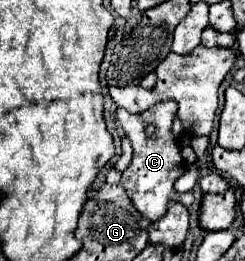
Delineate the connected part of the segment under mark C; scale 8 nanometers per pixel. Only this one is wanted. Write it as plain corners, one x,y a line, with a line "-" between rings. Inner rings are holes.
173,100
159,102
159,104
151,106
149,110
141,112
141,114
131,114
131,112
121,110
121,108
117,110
117,120
123,126
125,136
131,140
131,146
133,146
133,160
127,166
127,170
123,172
121,186
125,188
127,196
133,202
133,206
151,222
165,216
167,204
171,200
181,202
185,208
189,208
195,200
193,192
177,194
175,188
173,188
175,180
179,176
183,176
185,170
187,170
187,164
183,162
183,158
179,154
181,148
179,148
177,140
171,136
171,122
173,122
175,114
177,114
177,104
173,104
-
147,124
155,124
155,128
157,128
157,134
153,138
145,138
145,134
143,134
143,128

